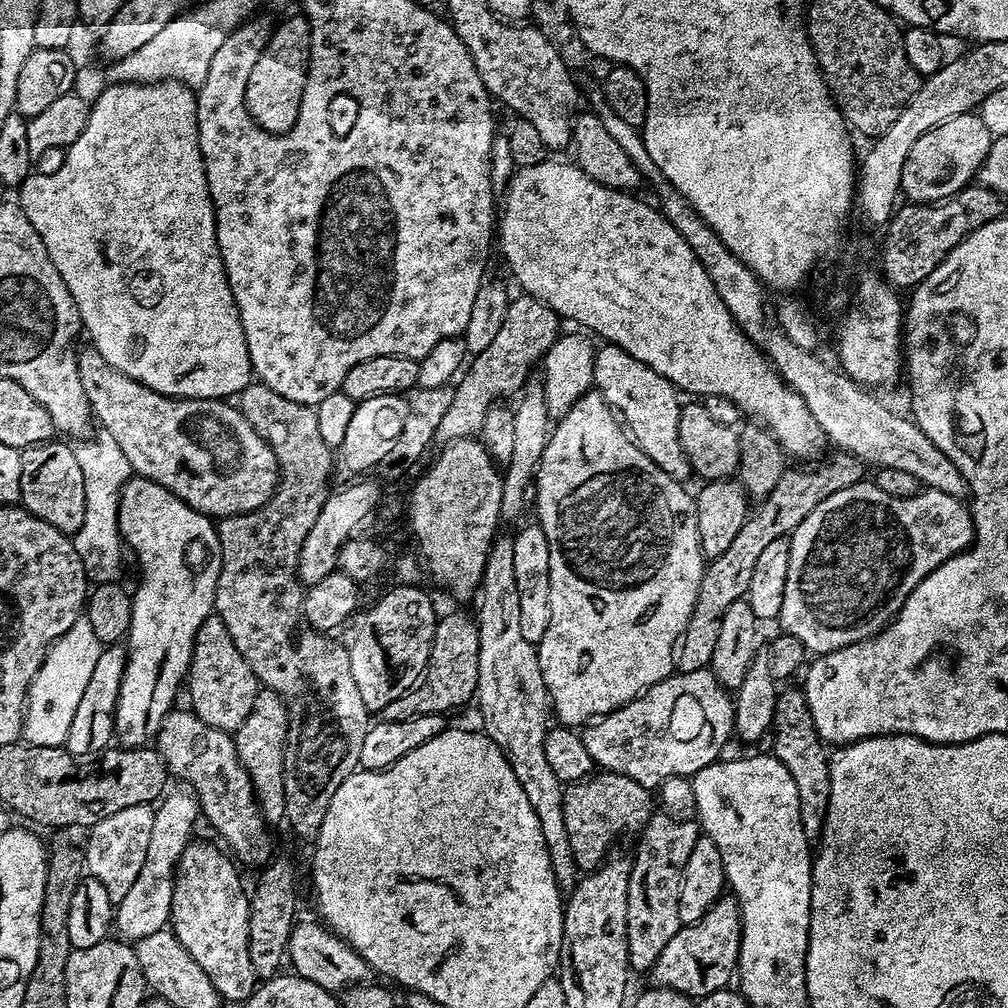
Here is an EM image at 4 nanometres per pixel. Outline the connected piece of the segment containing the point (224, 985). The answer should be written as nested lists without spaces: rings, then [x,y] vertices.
[[[189,842],[180,855],[178,875],[172,886],[172,915],[170,931],[186,946],[190,958],[206,970],[206,974],[214,982],[225,1001],[243,1002],[252,995],[258,984],[258,977],[250,966],[248,953],[248,901],[249,893],[244,892],[244,884],[236,873],[236,868],[212,844],[196,844]]]

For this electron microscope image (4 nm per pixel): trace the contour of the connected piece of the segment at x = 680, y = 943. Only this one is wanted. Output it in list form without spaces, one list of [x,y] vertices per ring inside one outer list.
[[[721,895],[699,924],[681,930],[662,950],[655,967],[650,970],[659,987],[681,997],[693,996],[696,1002],[710,994],[723,992],[733,983],[736,960],[740,957],[740,906],[731,895]]]

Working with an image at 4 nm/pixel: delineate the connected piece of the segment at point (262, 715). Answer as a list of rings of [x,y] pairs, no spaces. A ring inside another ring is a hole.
[[[271,690],[259,693],[242,726],[234,734],[236,740],[236,756],[241,760],[243,771],[247,772],[252,784],[256,787],[256,799],[260,802],[260,811],[269,825],[275,826],[284,820],[284,745],[288,743],[288,711],[284,701]]]

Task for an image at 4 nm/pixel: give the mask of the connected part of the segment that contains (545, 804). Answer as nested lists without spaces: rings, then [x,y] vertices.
[[[499,537],[490,546],[479,587],[480,606],[476,625],[479,636],[478,686],[476,707],[482,714],[483,733],[491,738],[508,760],[527,801],[538,816],[543,840],[551,856],[551,866],[561,889],[570,890],[580,874],[562,822],[563,785],[546,762],[544,740],[547,736],[548,695],[539,655],[522,638],[521,611],[517,579],[514,578],[514,552],[511,537]]]

